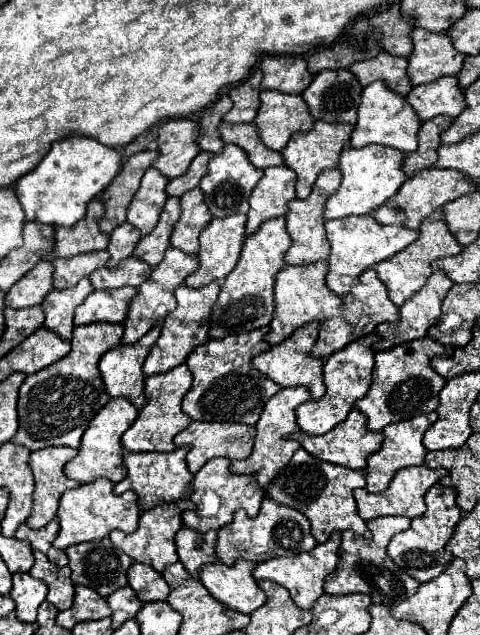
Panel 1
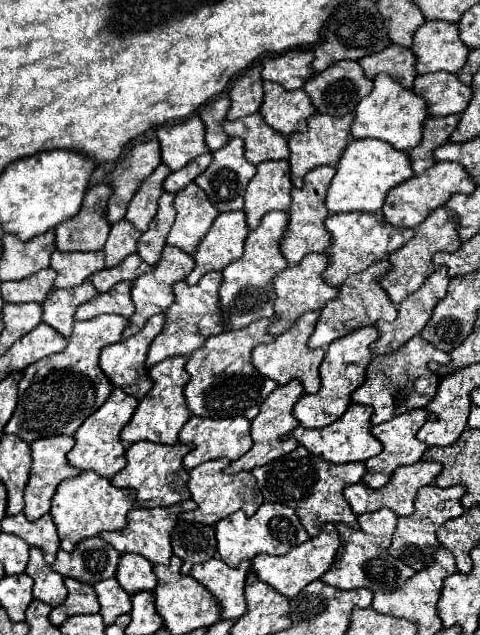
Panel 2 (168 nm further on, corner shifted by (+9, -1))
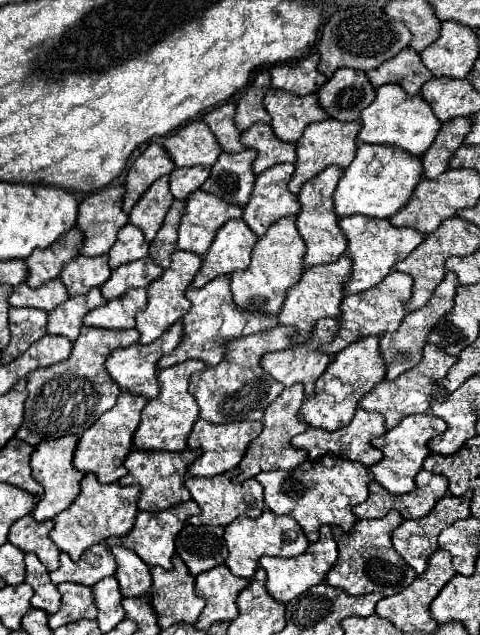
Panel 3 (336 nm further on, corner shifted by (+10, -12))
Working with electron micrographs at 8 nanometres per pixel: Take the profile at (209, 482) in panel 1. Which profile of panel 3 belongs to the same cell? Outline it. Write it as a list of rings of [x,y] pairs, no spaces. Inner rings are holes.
[[[218,474],[214,478],[188,478],[186,482],[188,492],[192,494],[192,500],[200,506],[200,516],[190,518],[188,522],[194,526],[228,526],[238,516],[246,514],[248,518],[258,518],[264,512],[264,500],[262,500],[262,486],[250,478],[242,484],[232,484],[228,474]]]

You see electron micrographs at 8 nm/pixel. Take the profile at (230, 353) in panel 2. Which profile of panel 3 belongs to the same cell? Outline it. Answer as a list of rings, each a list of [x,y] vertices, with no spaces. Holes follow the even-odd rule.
[[[274,326],[270,330],[236,338],[224,344],[224,360],[216,366],[208,366],[202,372],[194,372],[190,378],[190,394],[194,396],[200,418],[210,424],[228,424],[242,420],[262,420],[262,414],[268,404],[272,404],[284,390],[260,368],[260,358],[268,352],[278,352],[290,348],[290,336],[296,330],[292,326]]]

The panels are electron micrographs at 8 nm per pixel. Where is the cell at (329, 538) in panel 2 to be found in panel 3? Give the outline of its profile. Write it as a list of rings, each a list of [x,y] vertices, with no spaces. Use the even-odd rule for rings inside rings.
[[[322,526],[320,540],[316,544],[310,544],[304,554],[300,554],[296,558],[270,558],[270,556],[260,558],[260,566],[266,570],[266,590],[276,602],[288,604],[296,596],[304,594],[308,588],[324,582],[324,578],[330,572],[330,568],[334,566],[336,558],[338,558],[338,548],[336,548],[336,542],[332,536],[332,528]]]

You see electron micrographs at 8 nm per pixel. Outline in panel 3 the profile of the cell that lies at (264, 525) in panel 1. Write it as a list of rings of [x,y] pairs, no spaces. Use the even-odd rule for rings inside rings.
[[[264,510],[262,516],[258,516],[258,518],[248,518],[248,516],[236,518],[226,528],[224,540],[226,540],[226,548],[228,548],[226,566],[230,568],[230,572],[234,576],[240,576],[240,578],[252,578],[258,568],[258,560],[264,554],[276,556],[276,558],[294,558],[294,556],[300,556],[302,552],[306,552],[306,548],[308,548],[308,540],[304,536],[302,528],[298,526],[298,522],[292,516],[276,516],[270,510]]]

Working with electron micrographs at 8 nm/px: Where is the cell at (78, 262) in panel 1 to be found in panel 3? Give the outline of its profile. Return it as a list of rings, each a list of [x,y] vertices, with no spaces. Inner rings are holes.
[[[106,254],[94,258],[76,256],[62,268],[58,278],[62,280],[70,296],[78,296],[78,294],[86,294],[94,286],[102,286],[110,278],[110,272],[112,270],[108,268]]]

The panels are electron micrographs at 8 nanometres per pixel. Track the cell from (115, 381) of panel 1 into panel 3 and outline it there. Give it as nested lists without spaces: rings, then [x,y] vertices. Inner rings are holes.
[[[172,324],[156,342],[152,344],[132,344],[128,348],[118,348],[106,358],[106,370],[112,376],[112,380],[120,386],[120,390],[126,390],[134,396],[144,396],[146,400],[154,400],[158,396],[158,382],[156,382],[156,362],[160,356],[172,352],[182,338],[182,324]]]

